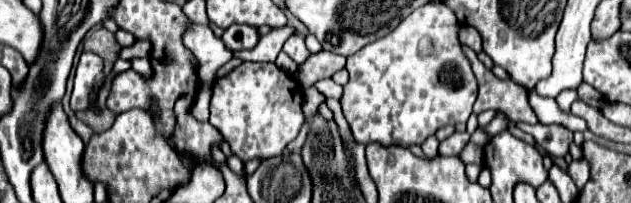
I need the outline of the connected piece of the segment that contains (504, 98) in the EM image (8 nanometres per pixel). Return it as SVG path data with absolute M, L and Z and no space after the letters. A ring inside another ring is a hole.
M463 47L467 59L471 61L471 67L475 71L475 77L479 81L479 97L473 105L473 113L479 115L485 109L495 109L495 111L503 111L513 125L517 121L525 121L525 123L539 123L535 111L531 109L529 101L527 101L527 89L513 83L511 79L501 81L497 79L491 69L485 69L485 65L477 59L477 53L469 47Z

